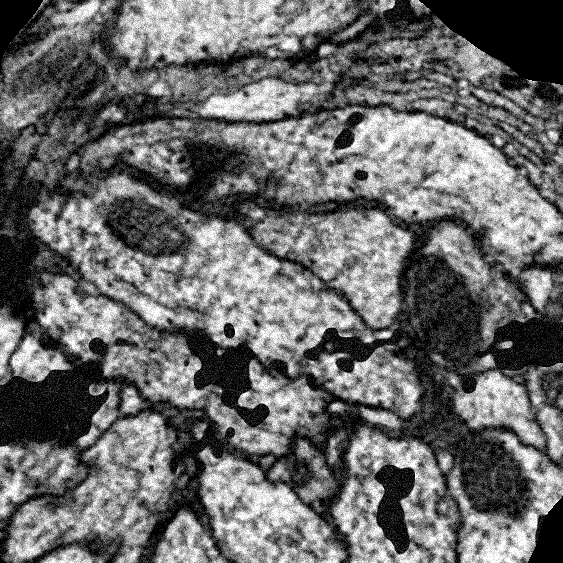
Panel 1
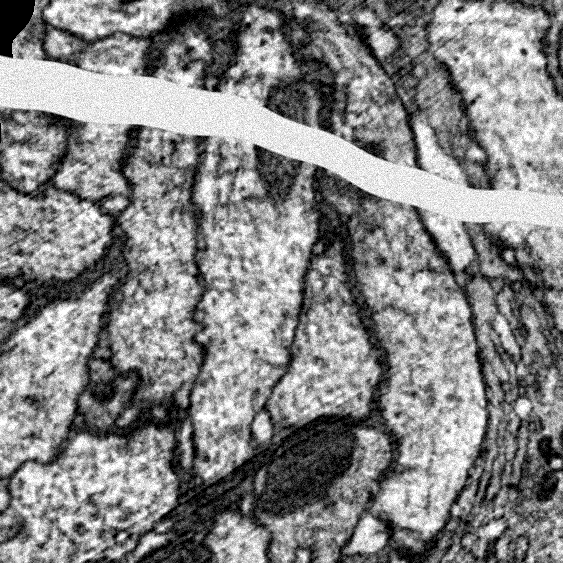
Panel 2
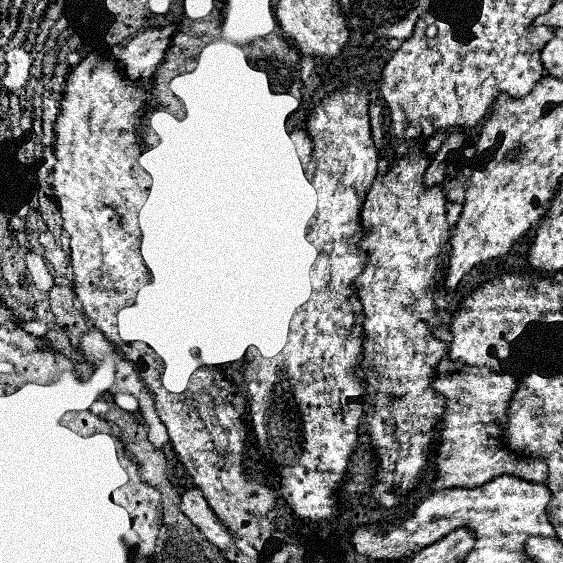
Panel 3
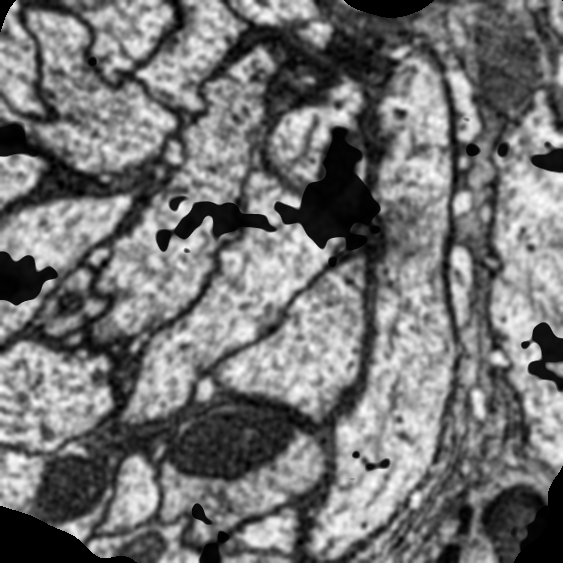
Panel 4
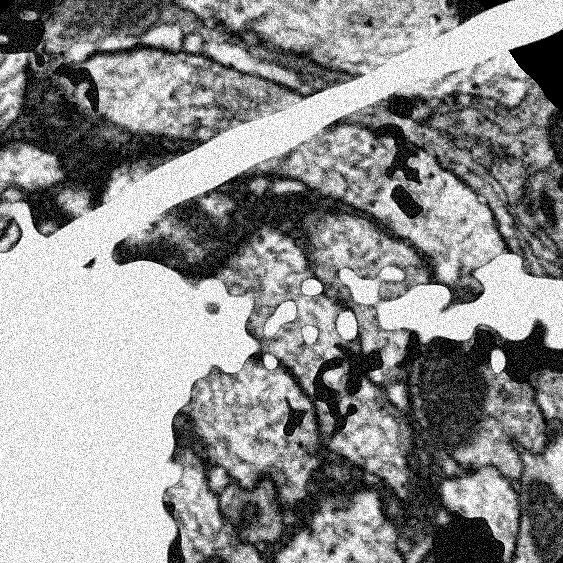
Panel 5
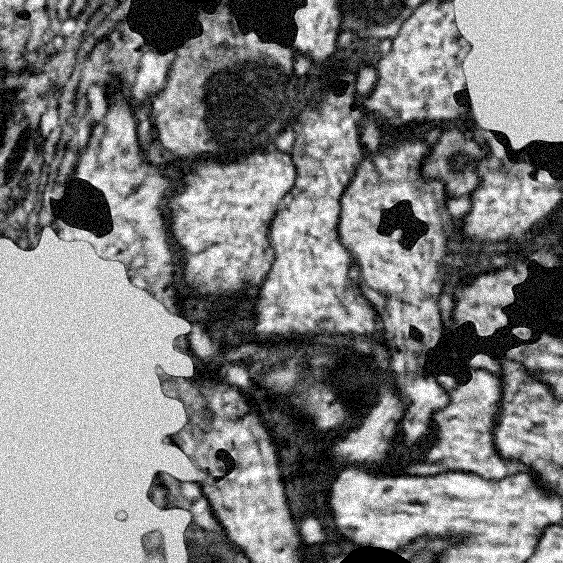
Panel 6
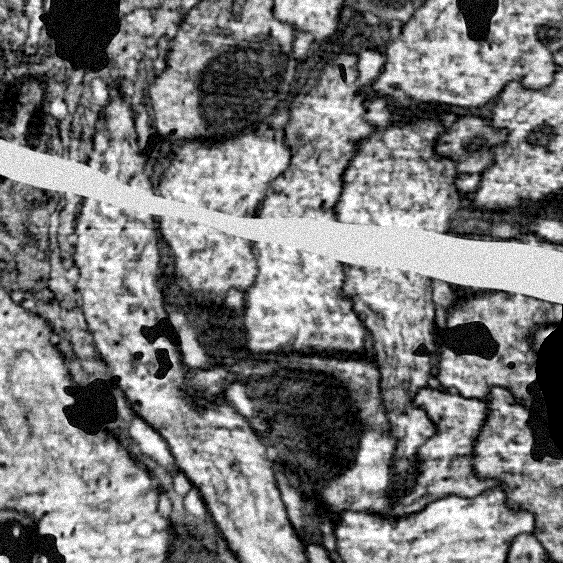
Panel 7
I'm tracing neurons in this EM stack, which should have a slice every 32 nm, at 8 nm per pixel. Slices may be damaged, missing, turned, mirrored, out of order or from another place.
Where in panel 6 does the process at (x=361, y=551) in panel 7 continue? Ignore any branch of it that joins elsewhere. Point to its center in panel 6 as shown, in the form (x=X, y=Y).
(x=499, y=520)

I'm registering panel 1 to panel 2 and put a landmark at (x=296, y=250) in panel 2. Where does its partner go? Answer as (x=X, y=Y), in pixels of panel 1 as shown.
(x=242, y=247)

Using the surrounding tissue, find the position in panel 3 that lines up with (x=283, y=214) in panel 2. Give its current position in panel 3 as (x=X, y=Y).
(x=277, y=369)

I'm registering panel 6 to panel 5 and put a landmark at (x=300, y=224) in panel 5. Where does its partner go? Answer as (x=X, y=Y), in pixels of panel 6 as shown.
(x=235, y=314)

